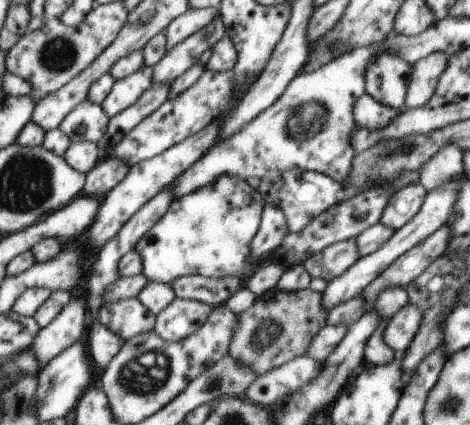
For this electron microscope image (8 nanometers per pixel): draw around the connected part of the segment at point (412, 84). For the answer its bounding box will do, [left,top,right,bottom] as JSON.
[405,52,449,108]

